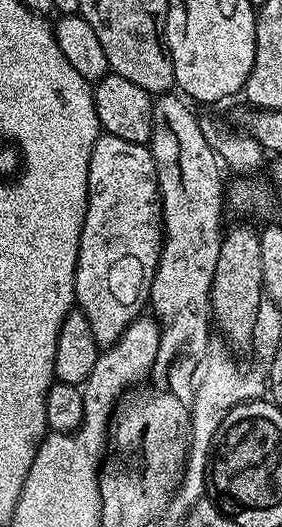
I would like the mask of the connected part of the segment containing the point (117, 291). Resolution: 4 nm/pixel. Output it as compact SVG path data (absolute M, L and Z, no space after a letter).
M102 134L90 154L90 170L88 171L88 209L86 218L82 226L82 238L80 239L80 249L78 250L78 262L76 263L76 304L79 311L90 318L90 330L94 330L94 338L97 344L107 346L113 344L115 340L123 334L126 326L130 326L132 320L137 320L140 315L149 307L148 295L154 282L154 274L158 266L160 257L160 245L162 243L162 213L160 211L160 187L156 177L156 167L152 157L151 147L134 142L126 142L126 138L114 138L113 136Z

